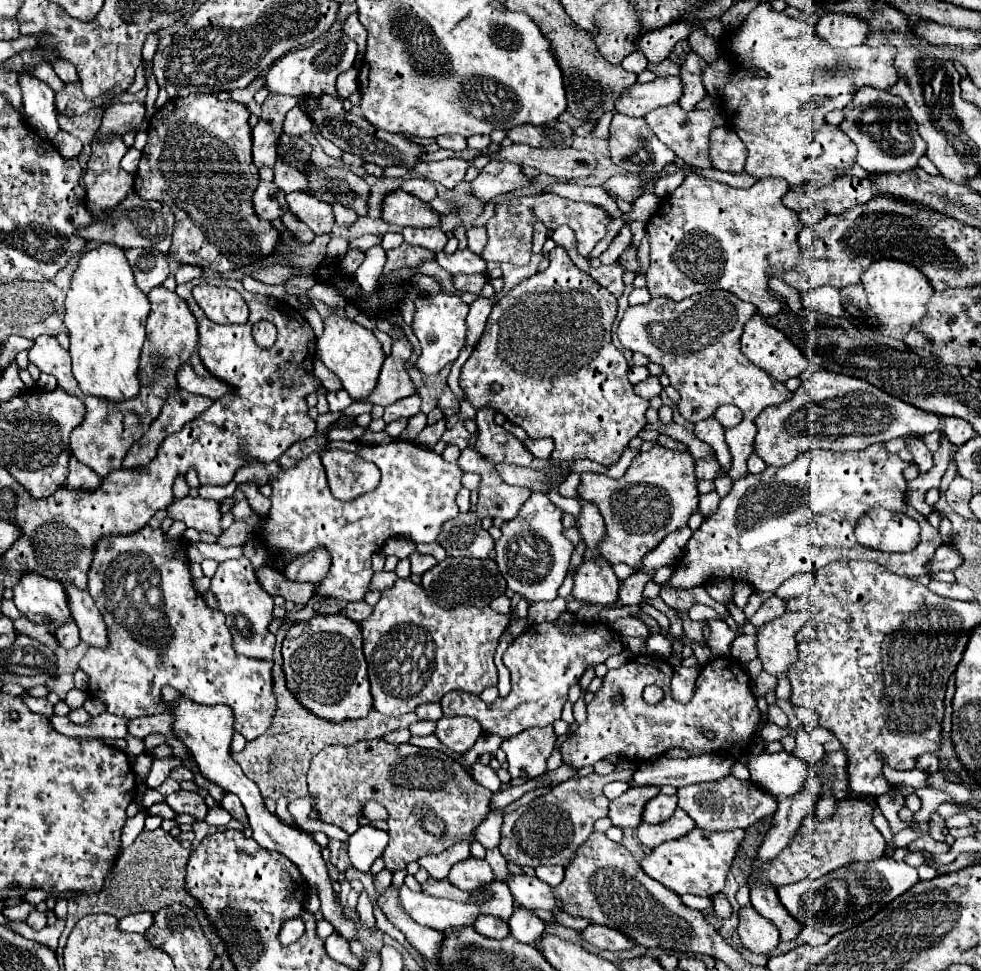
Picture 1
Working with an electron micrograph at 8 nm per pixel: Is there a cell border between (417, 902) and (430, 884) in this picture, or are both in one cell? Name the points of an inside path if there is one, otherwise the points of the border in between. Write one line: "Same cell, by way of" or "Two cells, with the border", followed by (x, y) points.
Two cells, with the border (422, 892), (426, 893), (427, 895), (432, 895), (433, 897), (445, 898), (455, 901), (468, 901), (469, 892)

